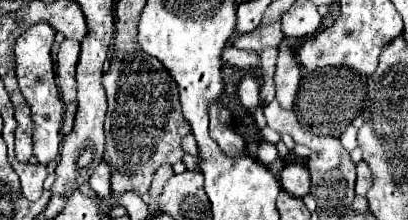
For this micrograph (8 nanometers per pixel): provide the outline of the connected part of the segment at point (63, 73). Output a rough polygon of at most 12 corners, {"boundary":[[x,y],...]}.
{"boundary":[[65,38],[57,54],[57,86],[65,102],[63,134],[77,114],[79,42]]}

